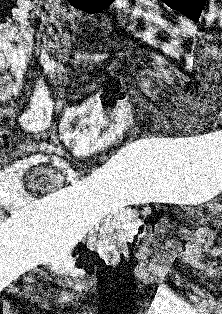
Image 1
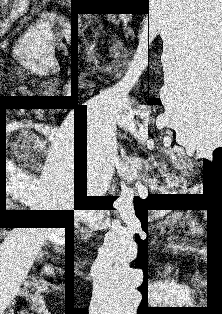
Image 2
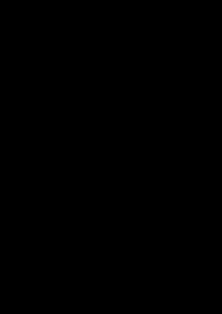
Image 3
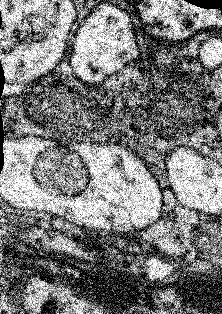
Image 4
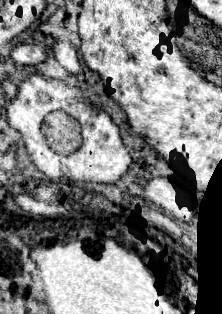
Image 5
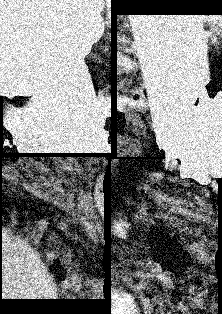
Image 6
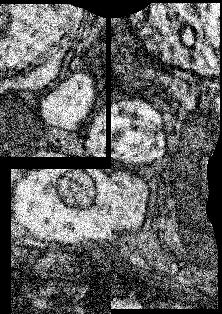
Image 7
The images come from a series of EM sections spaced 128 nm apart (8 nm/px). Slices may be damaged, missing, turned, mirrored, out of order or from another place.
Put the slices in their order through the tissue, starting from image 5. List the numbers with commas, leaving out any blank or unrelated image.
5, 6, 1, 7, 2, 4

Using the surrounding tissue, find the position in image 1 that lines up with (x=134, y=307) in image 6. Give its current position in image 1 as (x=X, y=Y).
(x=134, y=221)

